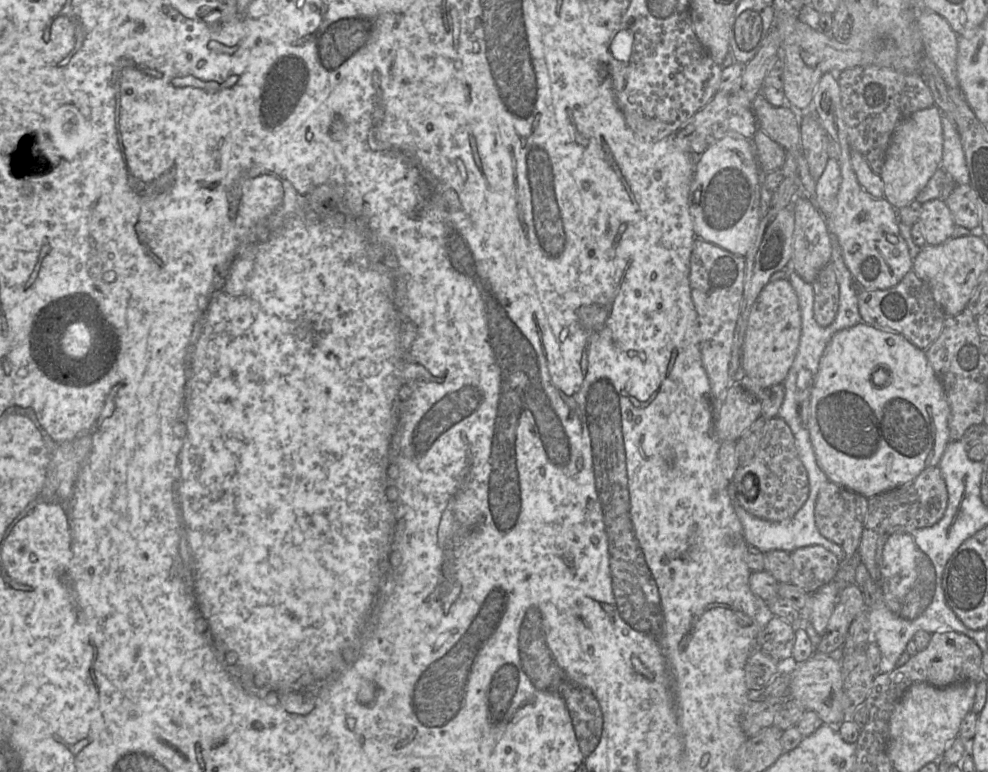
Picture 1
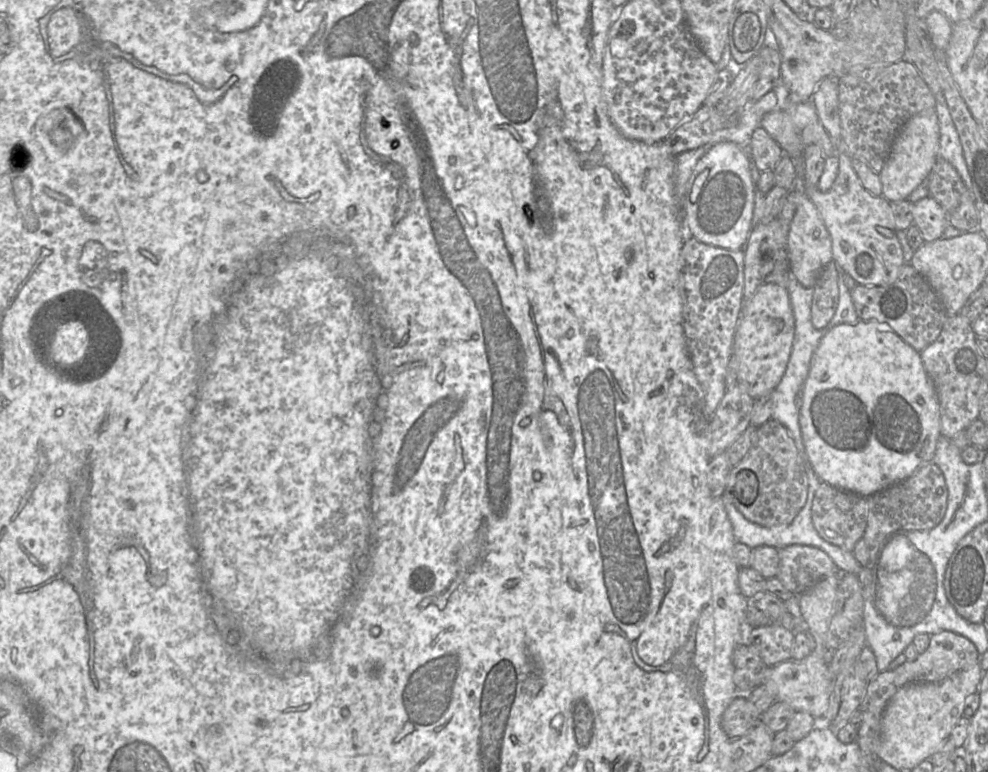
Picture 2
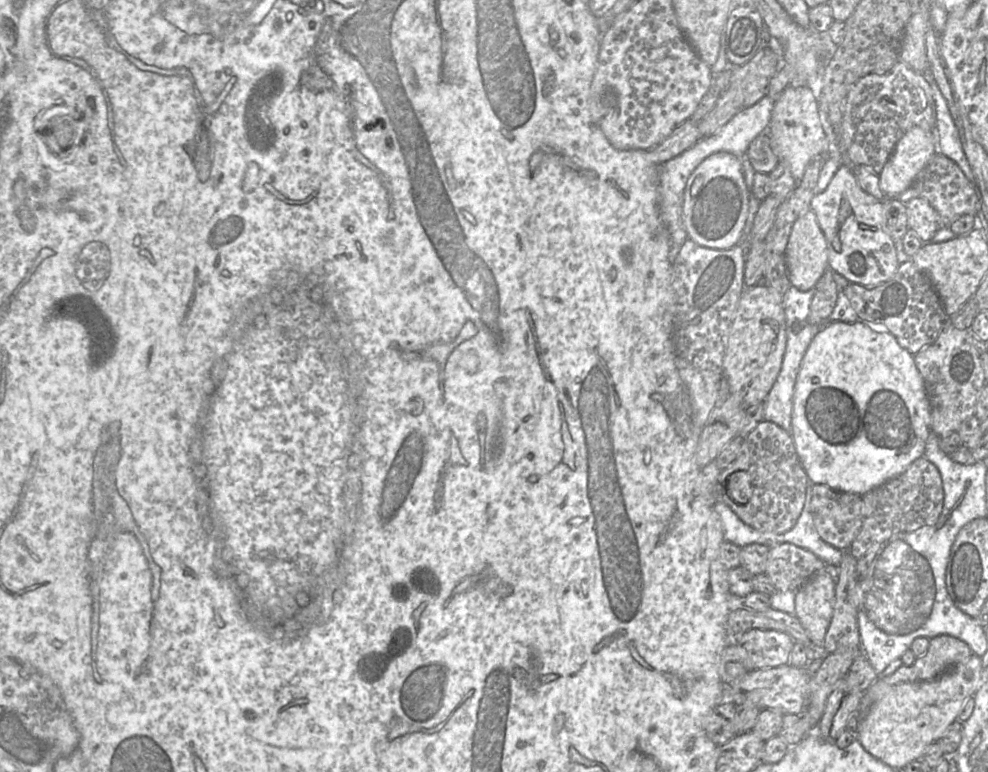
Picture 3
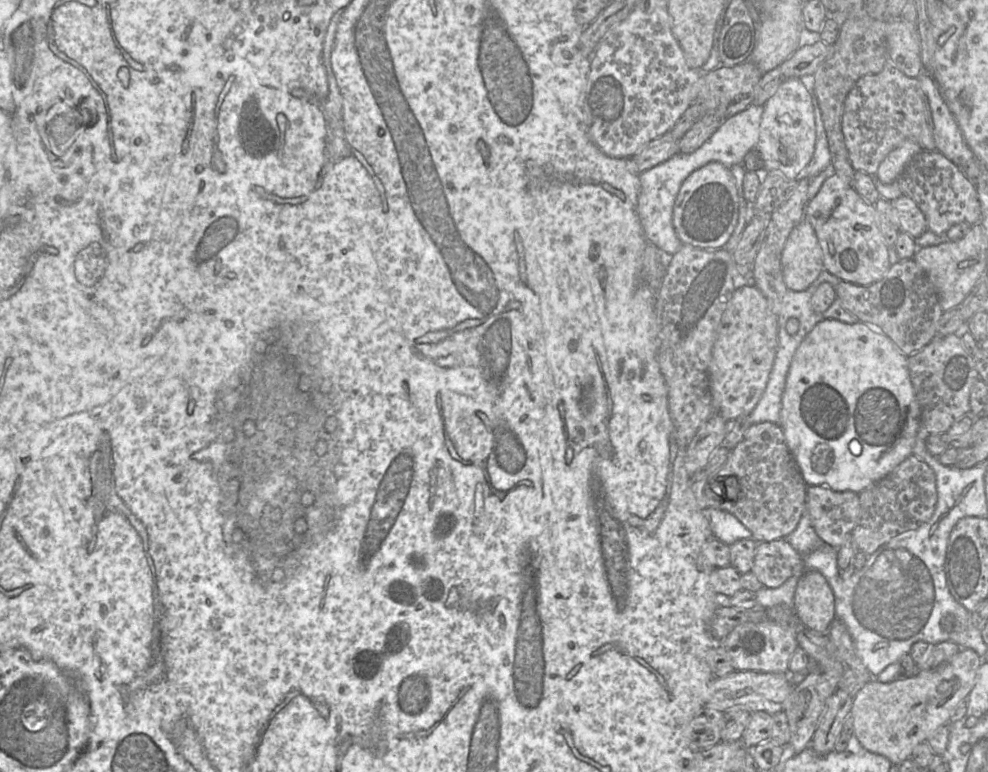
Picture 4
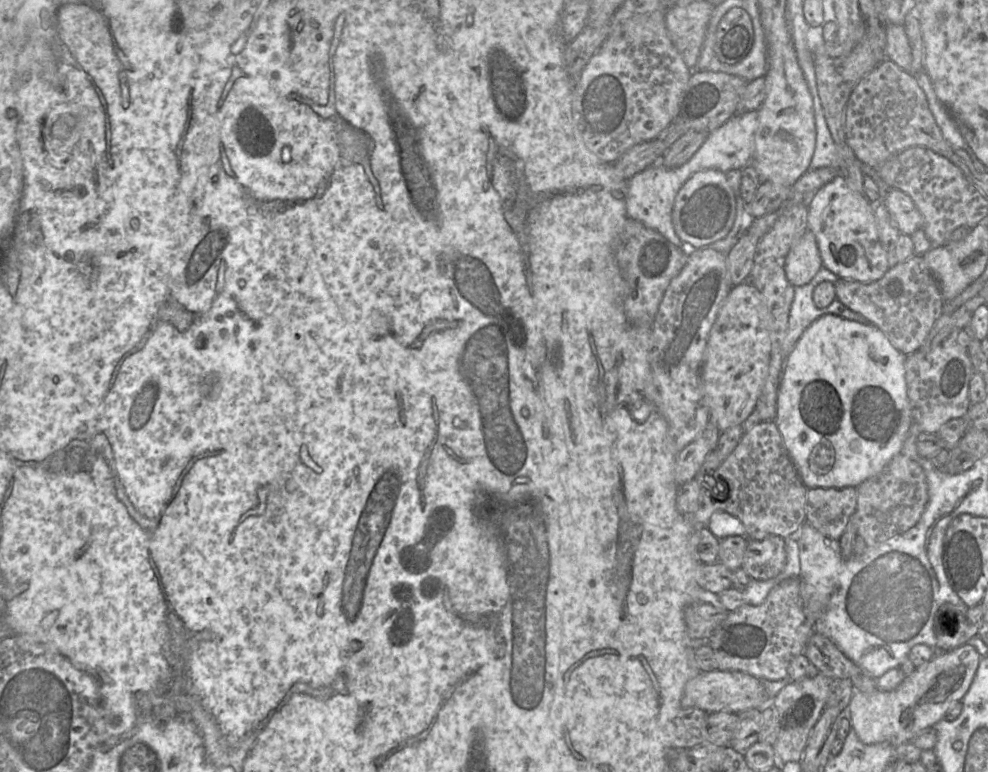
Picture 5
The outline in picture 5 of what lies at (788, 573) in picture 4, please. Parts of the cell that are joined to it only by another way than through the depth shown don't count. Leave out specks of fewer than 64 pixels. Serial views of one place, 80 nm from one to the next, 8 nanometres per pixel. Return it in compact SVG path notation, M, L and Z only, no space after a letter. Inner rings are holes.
M768 536L762 540L748 539L741 569L751 579L773 579L783 571L786 557L785 541L779 536Z

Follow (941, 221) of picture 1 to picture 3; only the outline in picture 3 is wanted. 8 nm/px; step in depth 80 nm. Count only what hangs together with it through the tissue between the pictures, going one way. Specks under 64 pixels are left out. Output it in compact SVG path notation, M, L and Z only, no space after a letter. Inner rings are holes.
M913 198L905 204L908 229L914 231L923 243L930 242L941 227L938 213L925 198Z

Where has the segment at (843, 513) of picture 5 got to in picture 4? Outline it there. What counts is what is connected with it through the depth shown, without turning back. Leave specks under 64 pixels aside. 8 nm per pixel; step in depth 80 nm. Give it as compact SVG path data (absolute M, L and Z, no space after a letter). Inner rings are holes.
M808 486L806 509L816 534L835 549L852 536L860 513L859 494L837 492L825 486Z

